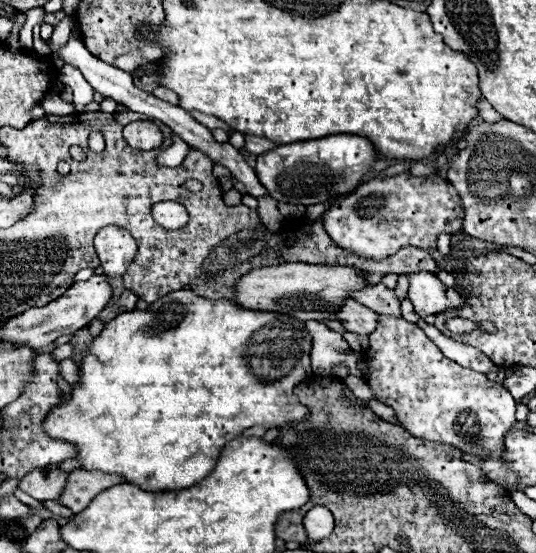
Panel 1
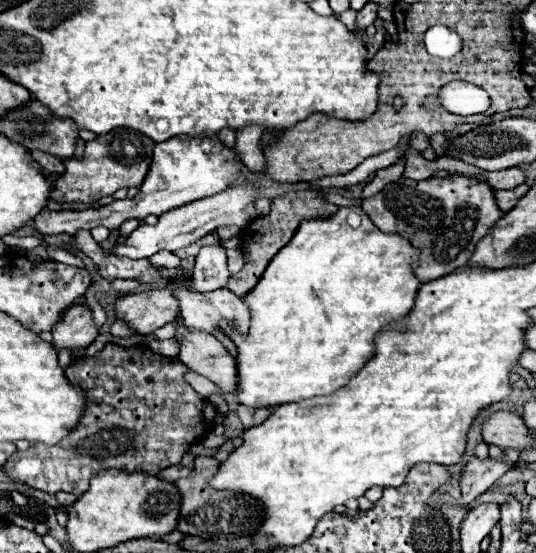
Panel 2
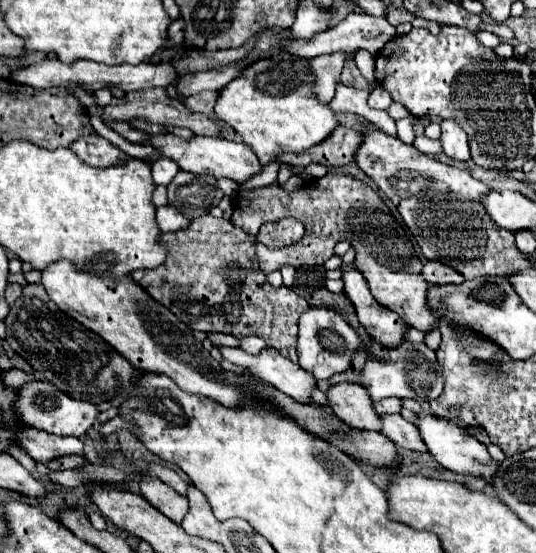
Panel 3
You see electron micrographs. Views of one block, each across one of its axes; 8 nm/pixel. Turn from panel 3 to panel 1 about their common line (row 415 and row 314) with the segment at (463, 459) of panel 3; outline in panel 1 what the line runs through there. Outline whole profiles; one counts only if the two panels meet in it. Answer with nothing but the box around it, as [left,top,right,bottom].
[408,272,462,316]

